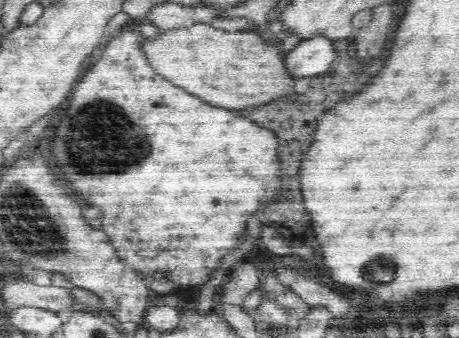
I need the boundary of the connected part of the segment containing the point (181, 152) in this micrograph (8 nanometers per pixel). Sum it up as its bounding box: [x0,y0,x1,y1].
[49,26,279,287]

